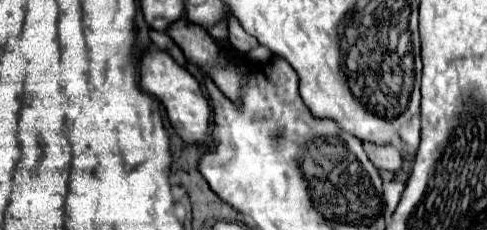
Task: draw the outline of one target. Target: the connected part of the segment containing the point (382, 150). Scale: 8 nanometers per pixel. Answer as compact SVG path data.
M363 143L367 157L373 161L373 165L377 165L379 169L389 169L389 171L397 171L401 169L401 153L393 147L393 145L373 145L373 143Z

